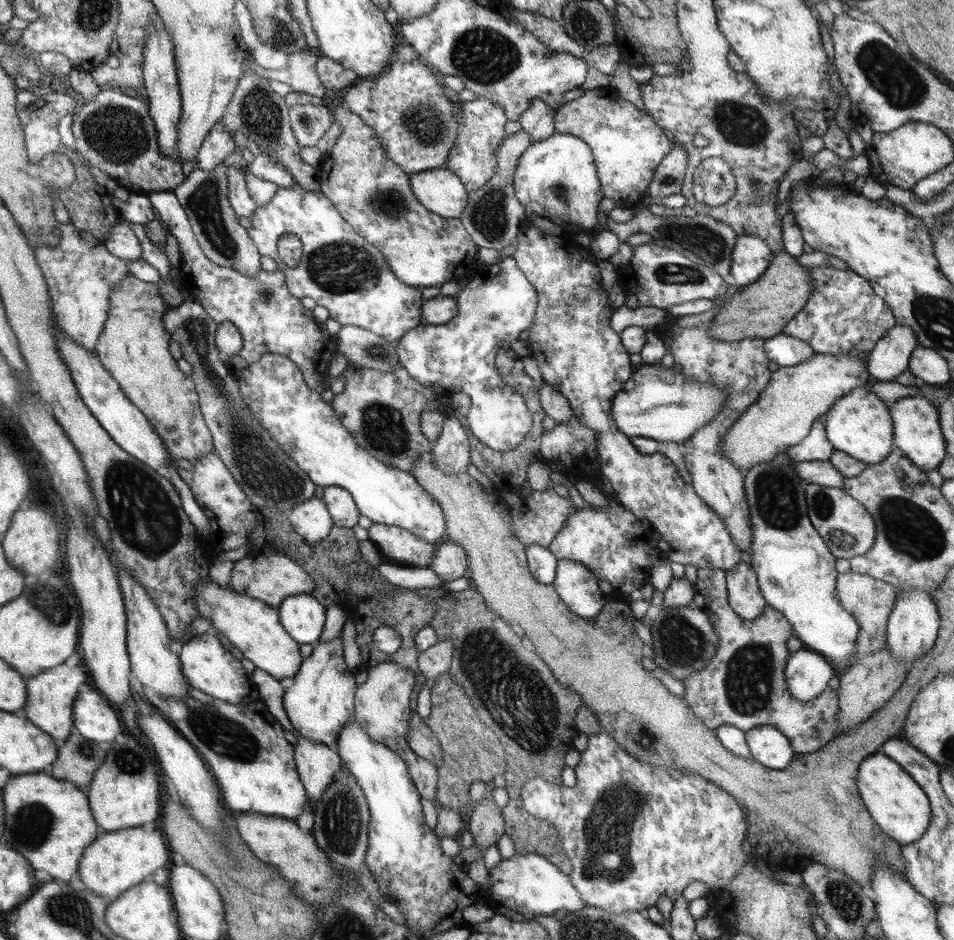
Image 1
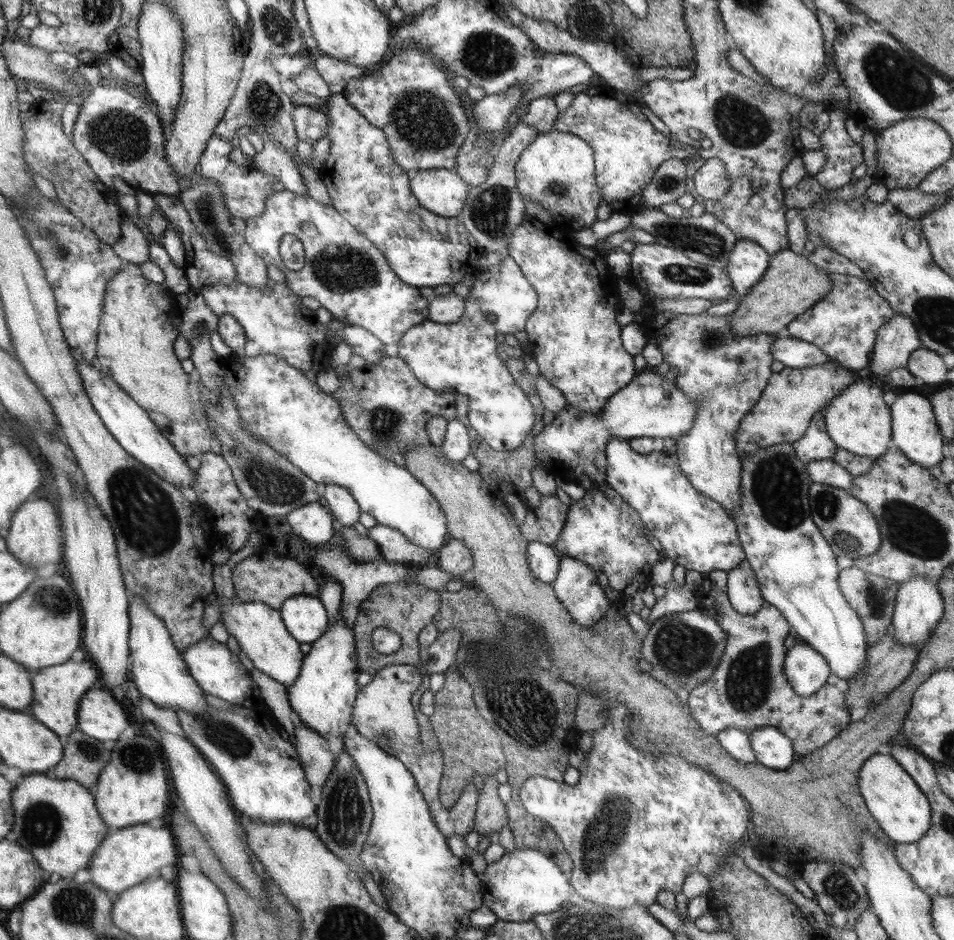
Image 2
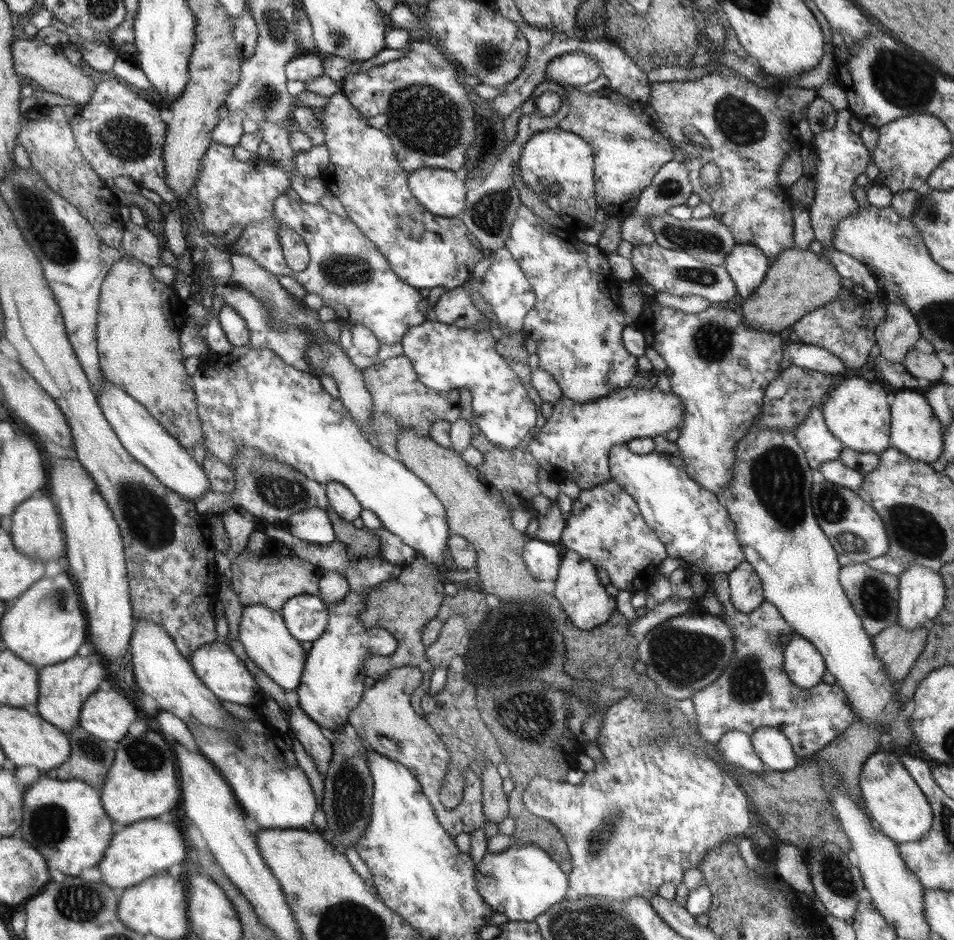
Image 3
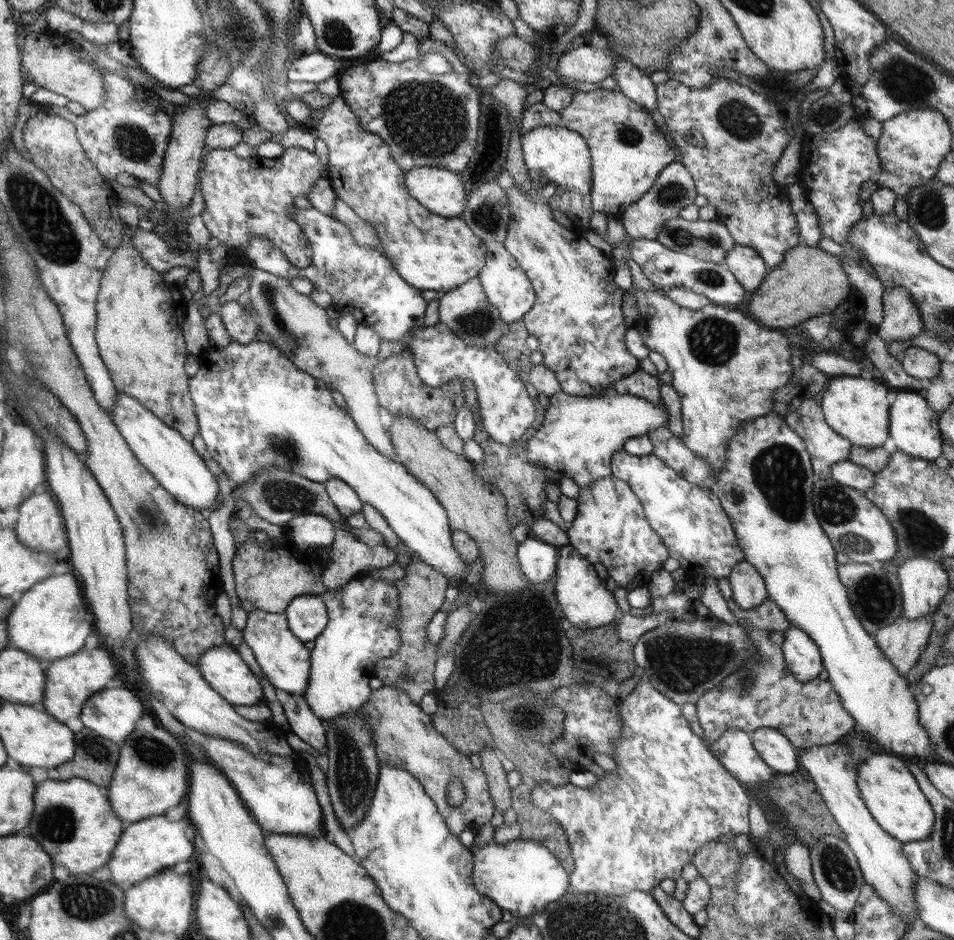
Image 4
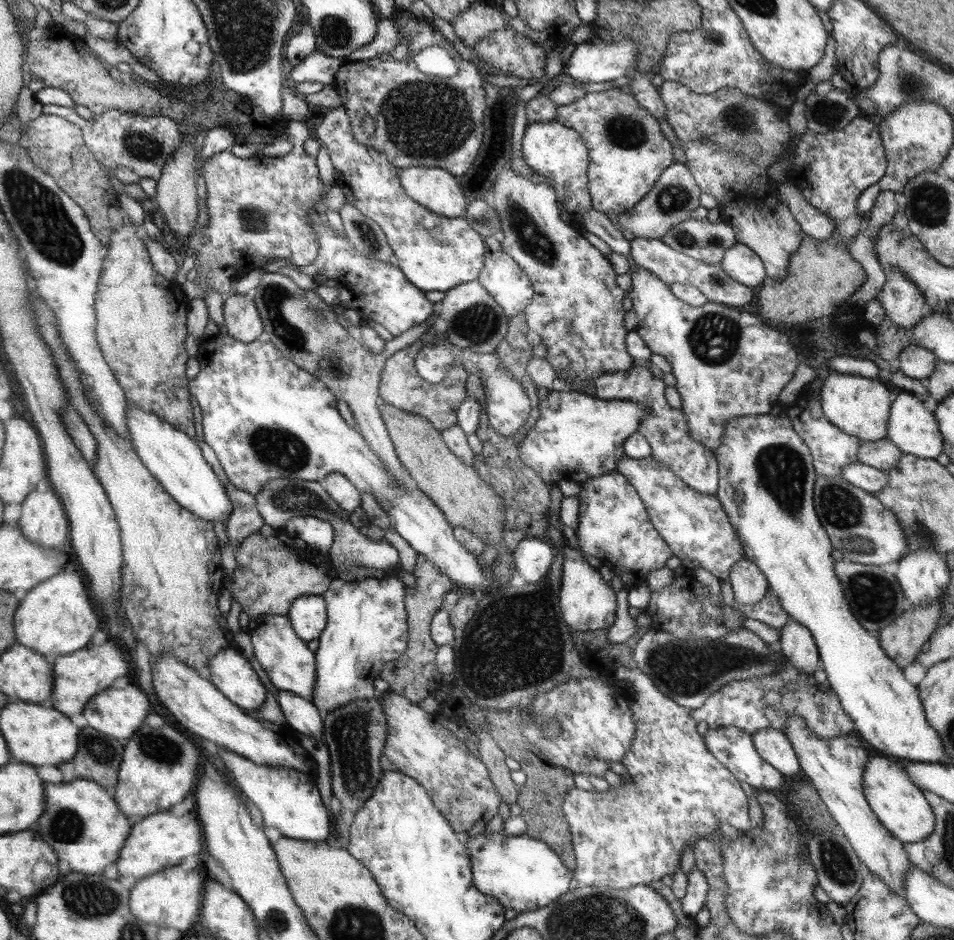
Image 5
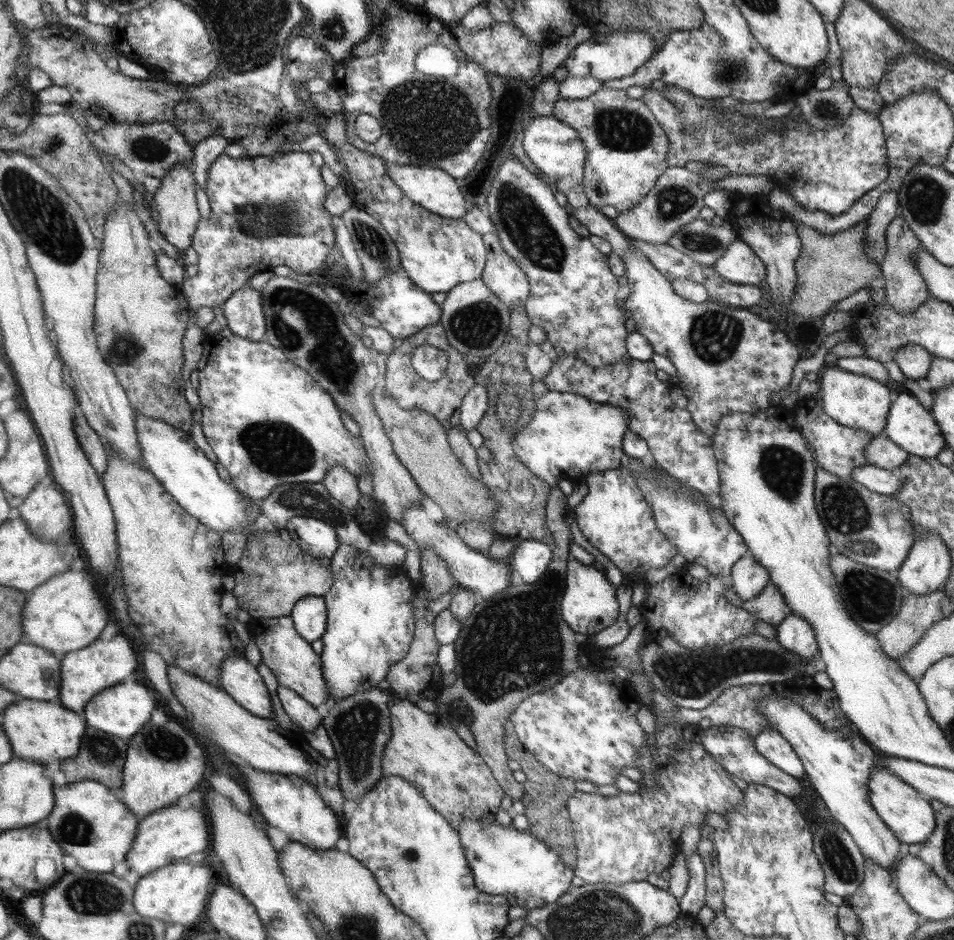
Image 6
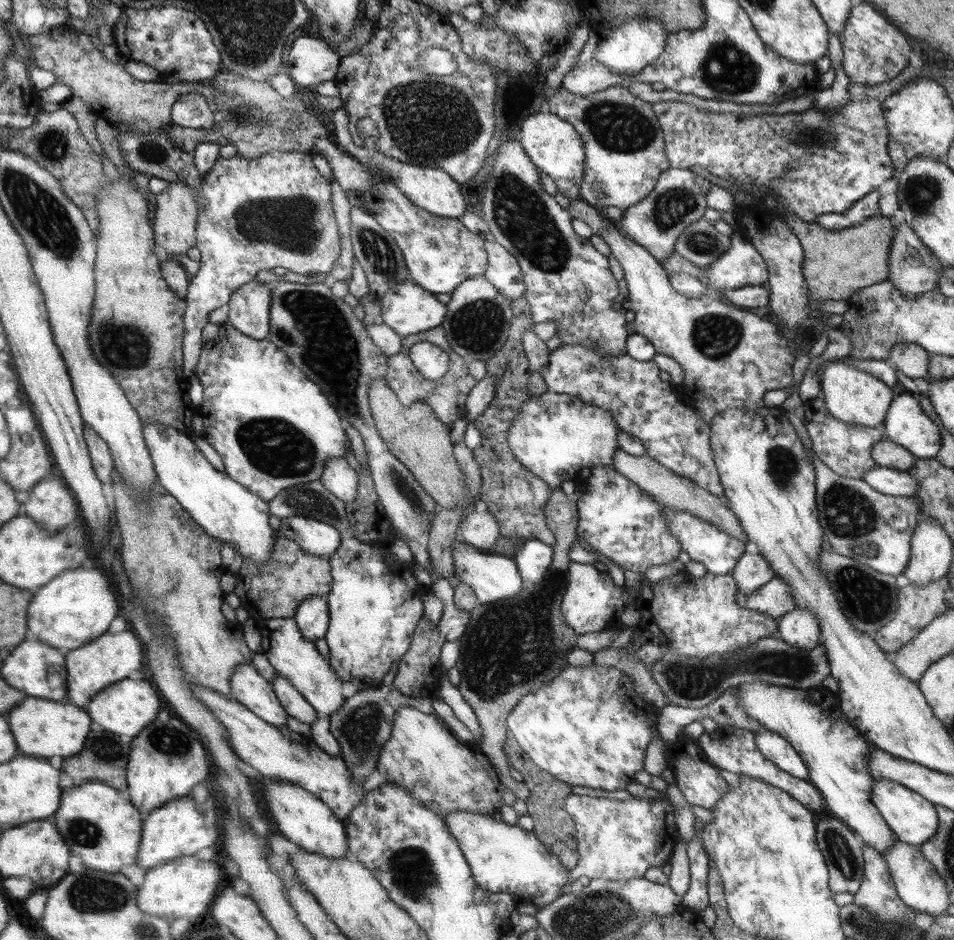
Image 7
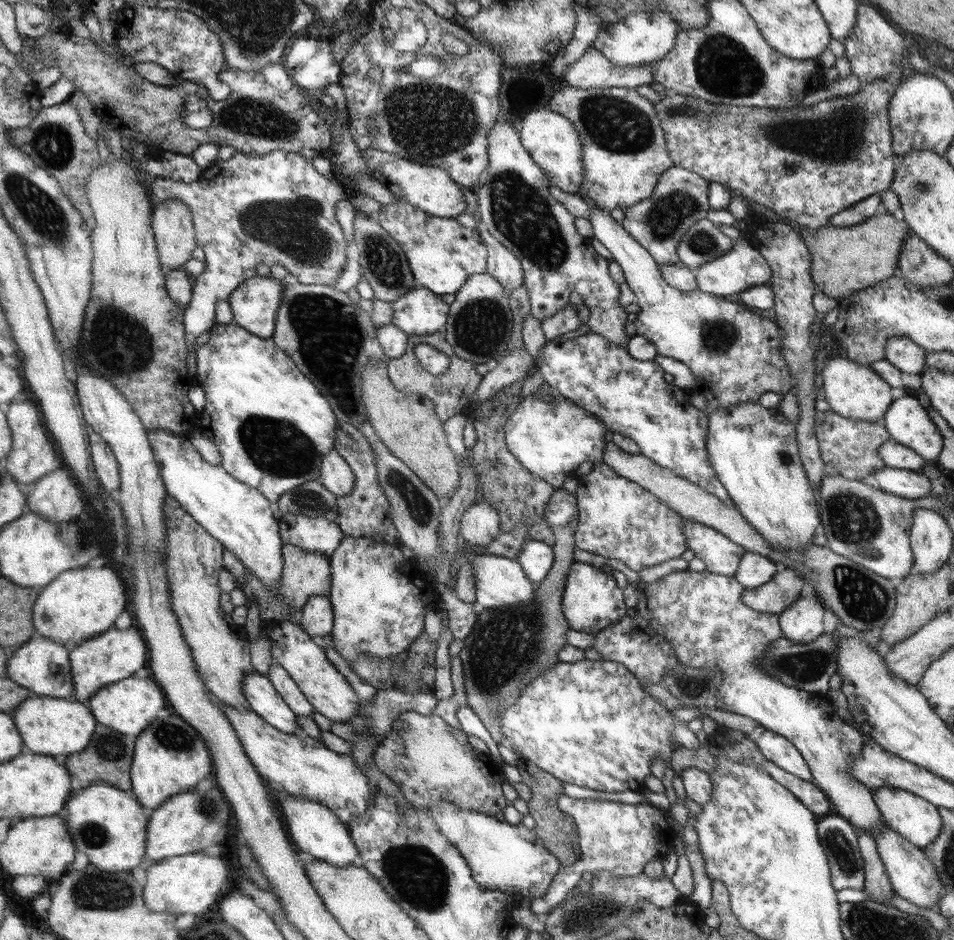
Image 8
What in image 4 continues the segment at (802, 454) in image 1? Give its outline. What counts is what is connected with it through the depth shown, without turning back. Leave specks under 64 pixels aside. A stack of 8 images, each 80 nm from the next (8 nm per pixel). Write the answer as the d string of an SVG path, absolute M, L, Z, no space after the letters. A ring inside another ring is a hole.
M818 399L800 400L799 409L791 410L784 420L792 432L804 439L811 467L821 478L831 476L832 465L847 460L853 444L827 425Z

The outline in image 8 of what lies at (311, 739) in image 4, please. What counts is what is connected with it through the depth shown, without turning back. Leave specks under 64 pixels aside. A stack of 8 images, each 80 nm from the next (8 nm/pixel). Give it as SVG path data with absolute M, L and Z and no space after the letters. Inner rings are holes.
M272 662L267 678L275 685L278 693L287 701L287 705L295 711L296 716L313 716L312 703L299 685L288 675L288 672L277 662Z

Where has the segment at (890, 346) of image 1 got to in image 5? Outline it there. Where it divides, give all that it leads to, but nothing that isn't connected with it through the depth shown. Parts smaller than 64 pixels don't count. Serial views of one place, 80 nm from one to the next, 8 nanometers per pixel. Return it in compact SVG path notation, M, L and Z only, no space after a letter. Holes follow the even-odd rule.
M897 270L886 275L885 283L877 294L885 314L902 328L917 325L932 310L925 303L919 288Z

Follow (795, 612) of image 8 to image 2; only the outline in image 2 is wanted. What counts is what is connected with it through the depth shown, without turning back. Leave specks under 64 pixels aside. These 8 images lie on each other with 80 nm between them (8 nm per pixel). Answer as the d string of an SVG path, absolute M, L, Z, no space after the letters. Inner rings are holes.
M799 640L794 647L787 649L783 672L795 693L802 697L816 694L831 674L826 659L810 645Z

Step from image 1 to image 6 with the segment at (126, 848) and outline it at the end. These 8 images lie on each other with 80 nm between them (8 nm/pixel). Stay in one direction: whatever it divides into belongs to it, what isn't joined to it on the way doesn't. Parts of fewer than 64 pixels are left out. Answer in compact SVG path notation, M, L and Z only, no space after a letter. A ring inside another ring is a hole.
M176 805L155 811L139 821L138 832L127 852L125 863L143 877L165 866L176 864L188 854L206 850L211 841L210 822L207 820L208 812L205 808L180 810Z

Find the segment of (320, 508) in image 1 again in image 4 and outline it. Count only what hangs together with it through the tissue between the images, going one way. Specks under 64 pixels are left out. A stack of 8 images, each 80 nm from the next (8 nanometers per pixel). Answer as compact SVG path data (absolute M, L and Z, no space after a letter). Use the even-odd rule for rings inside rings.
M321 514L296 515L287 522L286 532L291 543L302 550L309 547L328 548L335 542L335 526L328 517Z

